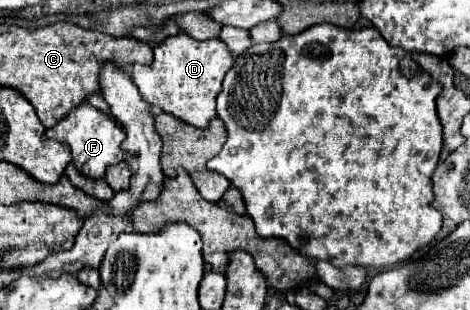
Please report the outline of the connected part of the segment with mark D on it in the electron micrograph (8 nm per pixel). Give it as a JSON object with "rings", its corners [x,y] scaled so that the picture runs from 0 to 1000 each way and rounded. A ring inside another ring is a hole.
{"rings":[[[370,113],[328,152],[323,210],[281,216],[281,261],[319,339],[340,345],[349,365],[366,365],[400,403],[438,416],[460,377],[460,306],[472,294],[472,255],[494,210],[498,184],[477,132],[417,132],[400,113]]]}

